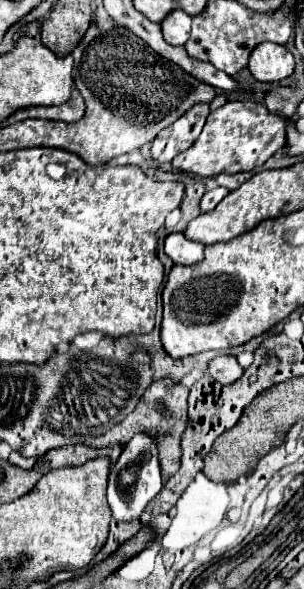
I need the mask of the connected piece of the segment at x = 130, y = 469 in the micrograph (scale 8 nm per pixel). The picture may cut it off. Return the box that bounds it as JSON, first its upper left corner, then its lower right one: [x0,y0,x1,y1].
[107,434,163,522]

